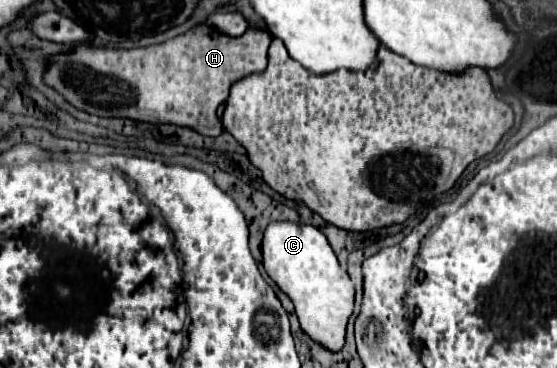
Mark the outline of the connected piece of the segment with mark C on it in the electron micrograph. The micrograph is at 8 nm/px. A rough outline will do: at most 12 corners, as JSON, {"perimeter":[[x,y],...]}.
{"perimeter":[[312,224],[264,232],[268,276],[302,330],[340,350],[354,284]]}

